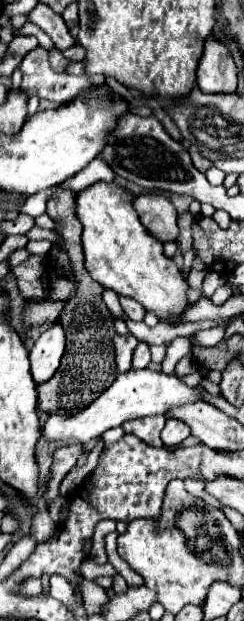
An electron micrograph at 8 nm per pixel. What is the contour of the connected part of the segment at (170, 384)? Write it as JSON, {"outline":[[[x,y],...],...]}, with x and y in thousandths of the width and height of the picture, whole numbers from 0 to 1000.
{"outline":[[[533,594],[516,601],[492,601],[475,614],[344,662],[295,668],[295,671],[254,671],[254,668],[205,668],[189,684],[180,684],[180,707],[189,710],[311,710],[311,713],[352,713],[385,704],[410,704],[426,694],[459,688],[492,688],[508,678],[541,678],[557,671],[598,671],[598,668],[672,668],[713,655],[770,652],[820,646],[820,630],[803,623],[770,623],[746,610],[721,604],[680,604],[664,597],[623,597],[623,594]]]}

